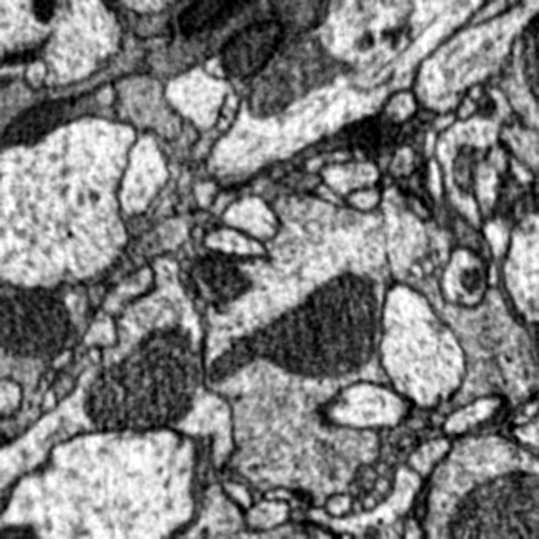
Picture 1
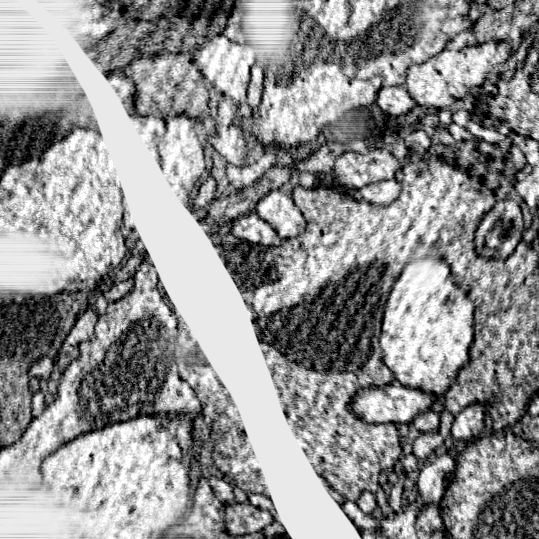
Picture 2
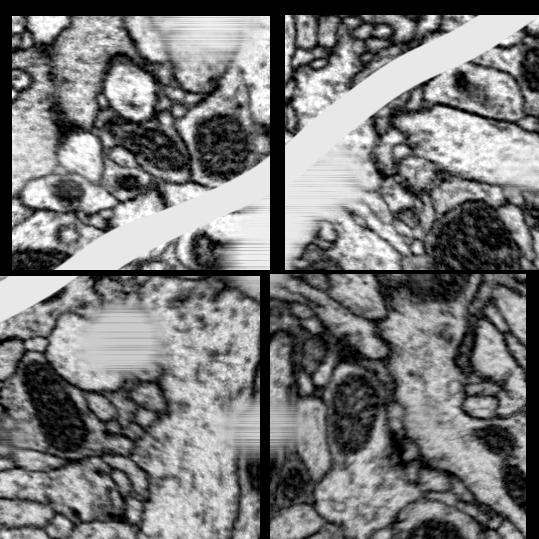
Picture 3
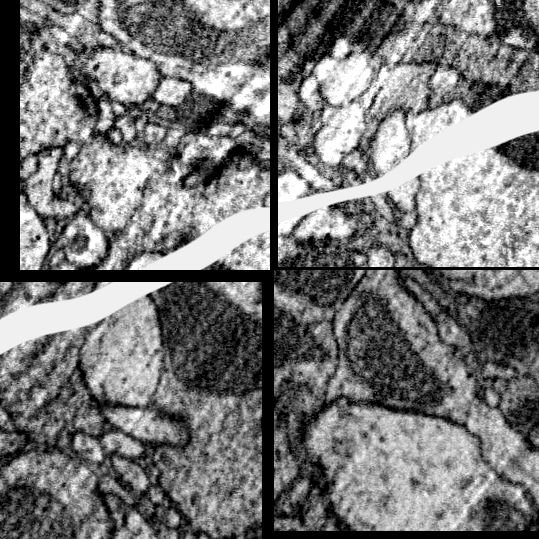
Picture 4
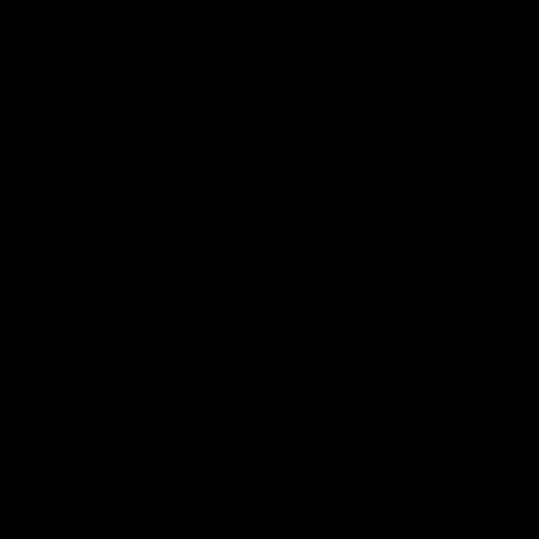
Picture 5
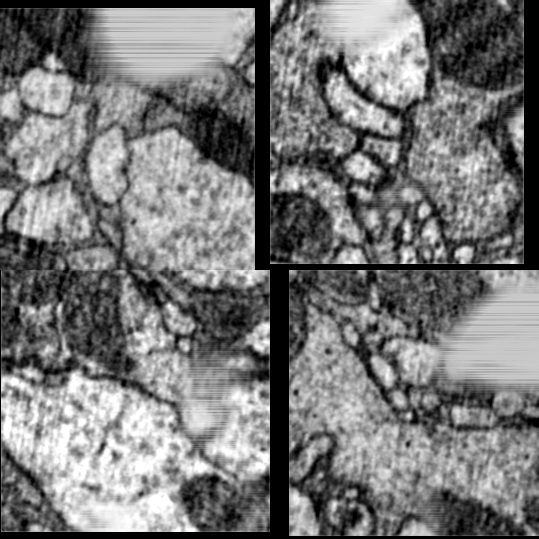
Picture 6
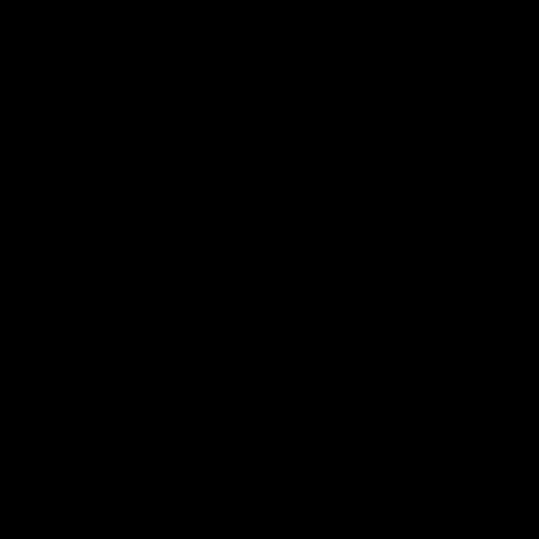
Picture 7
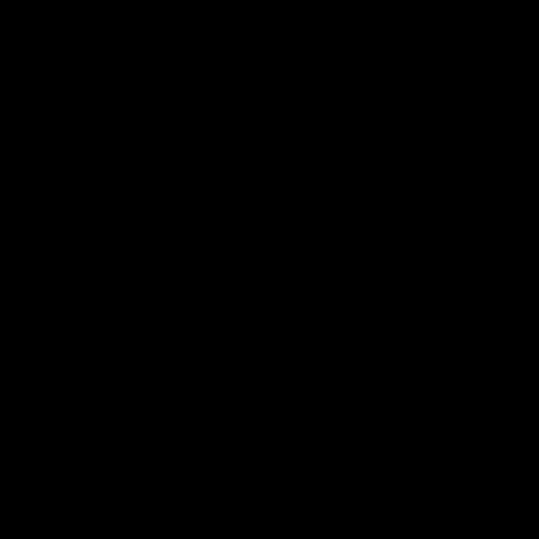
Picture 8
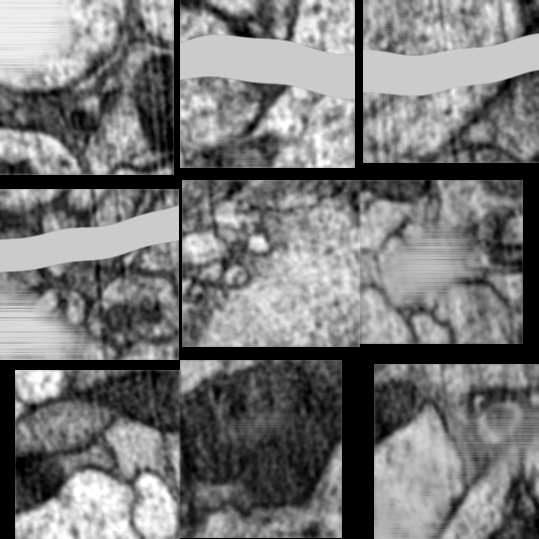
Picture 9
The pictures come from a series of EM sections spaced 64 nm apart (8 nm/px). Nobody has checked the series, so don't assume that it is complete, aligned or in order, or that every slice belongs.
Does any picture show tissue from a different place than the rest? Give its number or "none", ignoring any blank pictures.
3

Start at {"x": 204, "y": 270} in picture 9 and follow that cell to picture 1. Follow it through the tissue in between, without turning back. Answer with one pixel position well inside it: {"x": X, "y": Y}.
{"x": 403, "y": 162}

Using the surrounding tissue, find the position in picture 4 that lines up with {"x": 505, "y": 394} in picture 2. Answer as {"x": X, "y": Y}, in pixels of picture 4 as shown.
{"x": 42, "y": 414}

